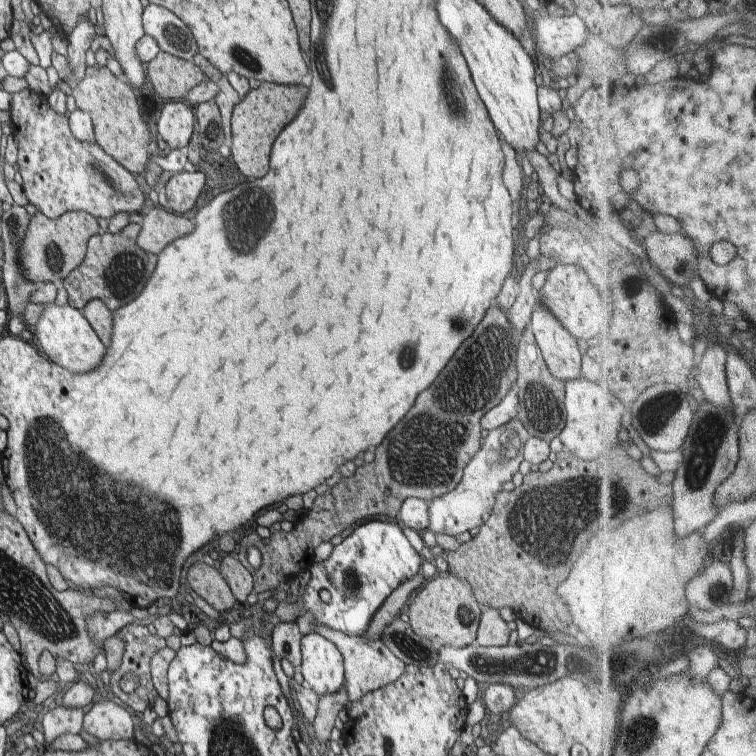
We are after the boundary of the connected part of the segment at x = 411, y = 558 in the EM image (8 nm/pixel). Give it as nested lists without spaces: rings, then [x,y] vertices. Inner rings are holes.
[[[370,520],[370,522],[366,522],[365,524],[360,524],[348,538],[344,538],[338,546],[334,546],[334,550],[332,550],[332,554],[326,558],[323,562],[313,562],[310,567],[311,578],[308,580],[308,584],[306,584],[306,588],[304,588],[304,593],[300,590],[300,593],[303,594],[304,597],[304,610],[310,612],[314,617],[314,623],[320,624],[322,626],[327,626],[328,628],[332,628],[333,630],[340,631],[346,635],[357,635],[358,637],[363,637],[367,634],[370,622],[374,617],[374,614],[380,609],[380,606],[384,603],[384,600],[402,583],[410,578],[413,578],[419,571],[421,563],[423,562],[421,556],[416,550],[410,545],[410,542],[406,539],[406,536],[403,534],[403,528],[401,524],[398,524],[396,521],[384,521],[384,520]],[[327,590],[328,594],[332,598],[330,598],[330,602],[324,602],[322,598],[320,598],[320,591]]]

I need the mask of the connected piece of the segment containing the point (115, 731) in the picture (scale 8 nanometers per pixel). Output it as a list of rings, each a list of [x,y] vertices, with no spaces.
[[[109,695],[86,712],[83,728],[100,742],[135,739],[132,716],[126,708],[113,702],[112,696]]]

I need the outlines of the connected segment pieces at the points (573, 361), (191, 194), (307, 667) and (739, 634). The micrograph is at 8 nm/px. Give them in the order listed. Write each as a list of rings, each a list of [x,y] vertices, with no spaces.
[[[539,302],[528,333],[540,348],[551,376],[564,382],[582,376],[581,360],[587,347],[577,342]]]
[[[181,171],[174,173],[165,186],[166,197],[170,209],[174,213],[184,213],[190,210],[202,188],[204,188],[206,176],[197,171]]]
[[[313,630],[303,636],[300,645],[305,685],[317,696],[339,692],[345,684],[345,675],[338,648]]]
[[[686,618],[690,629],[707,643],[716,642],[730,650],[746,647],[748,630],[737,621],[724,620],[718,623],[702,623]]]

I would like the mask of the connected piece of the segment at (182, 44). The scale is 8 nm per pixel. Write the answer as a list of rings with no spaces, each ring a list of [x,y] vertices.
[[[150,3],[143,10],[142,23],[145,33],[156,40],[161,51],[188,61],[199,53],[193,34],[170,10]]]

